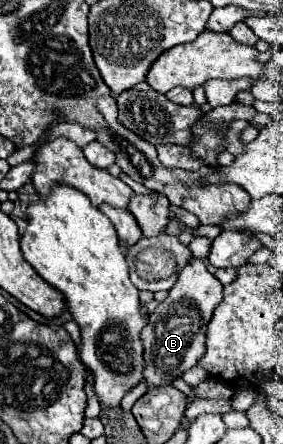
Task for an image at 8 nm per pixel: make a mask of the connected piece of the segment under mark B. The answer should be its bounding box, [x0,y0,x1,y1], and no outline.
[143,237,223,385]

